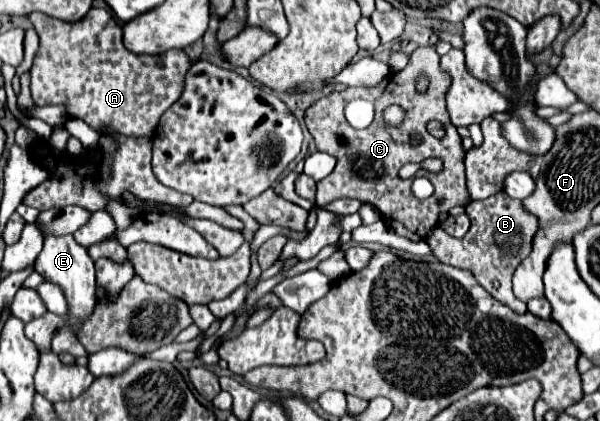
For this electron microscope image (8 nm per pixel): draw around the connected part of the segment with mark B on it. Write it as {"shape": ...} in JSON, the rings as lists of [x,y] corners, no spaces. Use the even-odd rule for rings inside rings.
{"shape":[[[503,191],[483,201],[471,201],[467,205],[467,215],[471,219],[471,229],[461,239],[451,237],[439,227],[429,231],[425,241],[431,245],[433,255],[445,265],[467,269],[487,293],[491,293],[499,303],[511,307],[515,313],[527,313],[527,305],[519,301],[511,291],[511,277],[519,263],[531,253],[533,237],[539,229],[539,219],[519,201],[507,197]],[[493,281],[499,281],[499,289],[493,287]]]}

